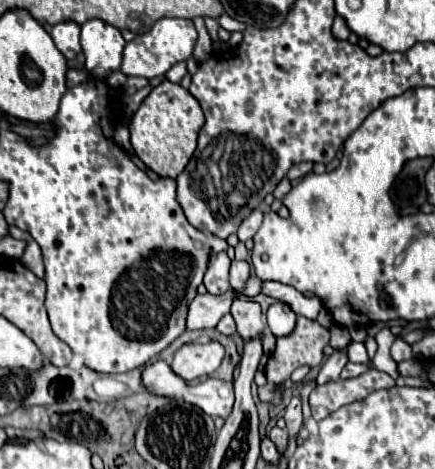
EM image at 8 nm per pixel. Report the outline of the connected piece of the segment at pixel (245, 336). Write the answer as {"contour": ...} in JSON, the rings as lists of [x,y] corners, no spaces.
{"contour":[[[233,301],[231,315],[237,325],[237,335],[243,339],[243,343],[263,337],[265,317],[255,301]]]}

